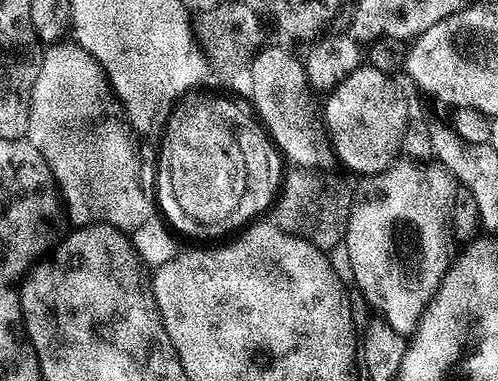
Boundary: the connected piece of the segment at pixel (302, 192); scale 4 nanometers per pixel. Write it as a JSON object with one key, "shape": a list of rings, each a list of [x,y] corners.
{"shape":[[[291,170],[287,177],[282,177],[277,188],[277,195],[269,216],[275,227],[285,234],[295,236],[312,248],[328,250],[341,240],[341,208],[333,193],[327,189],[325,181],[315,170]]]}

